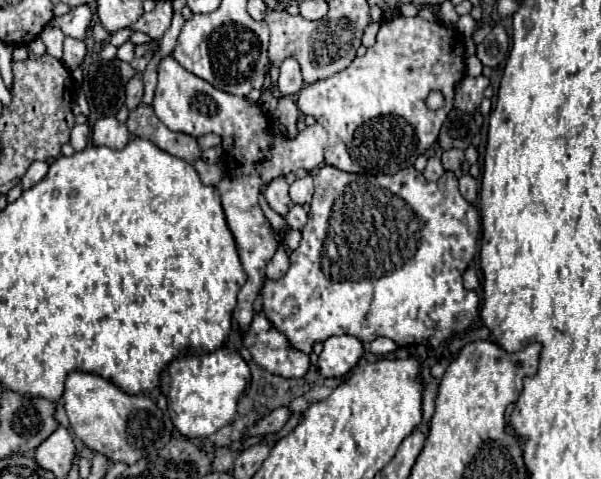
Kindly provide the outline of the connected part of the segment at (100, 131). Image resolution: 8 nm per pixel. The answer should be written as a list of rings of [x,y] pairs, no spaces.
[[[115,116],[99,118],[93,124],[93,142],[97,146],[109,146],[109,148],[123,148],[129,142],[129,130],[125,124],[117,122]]]

